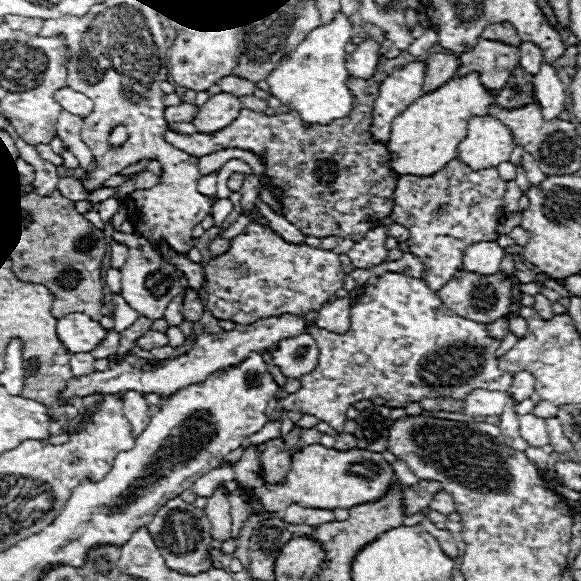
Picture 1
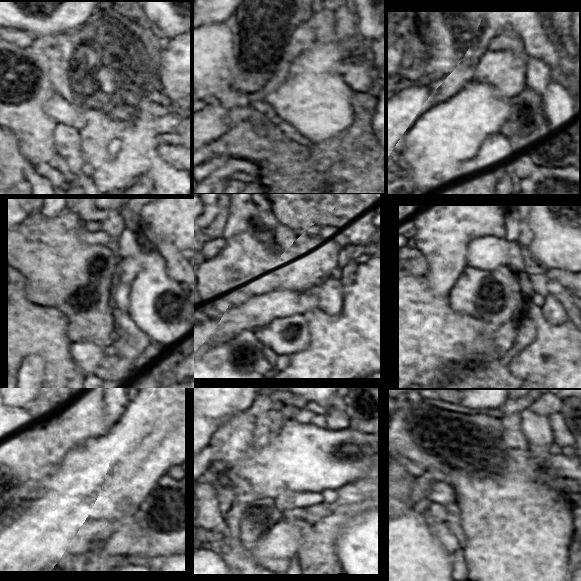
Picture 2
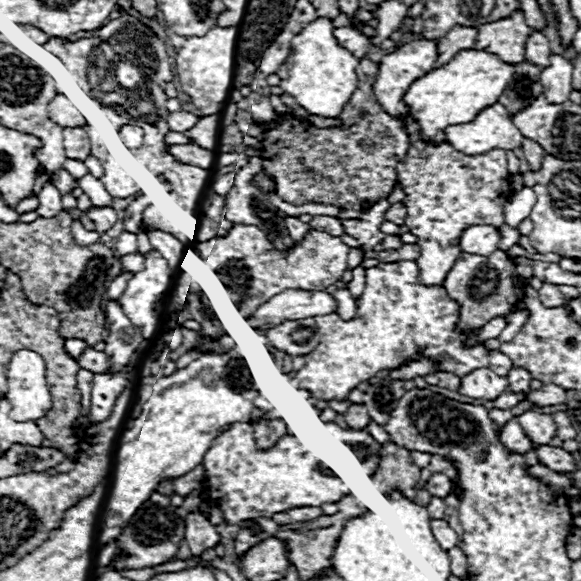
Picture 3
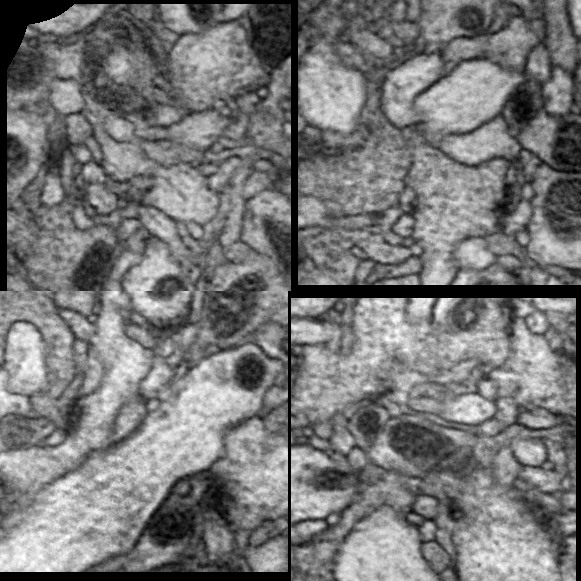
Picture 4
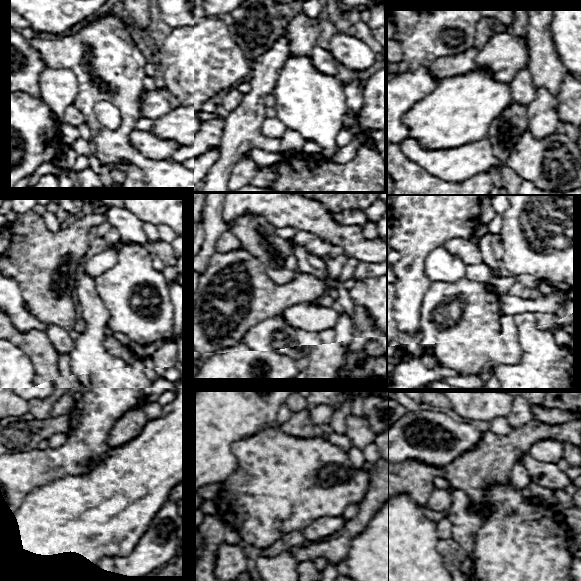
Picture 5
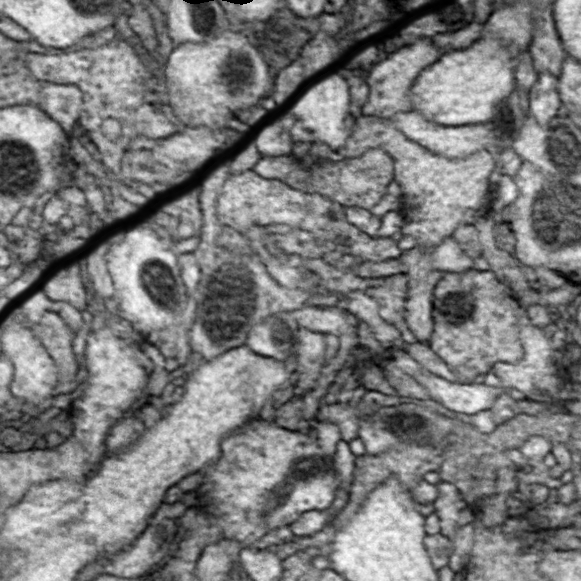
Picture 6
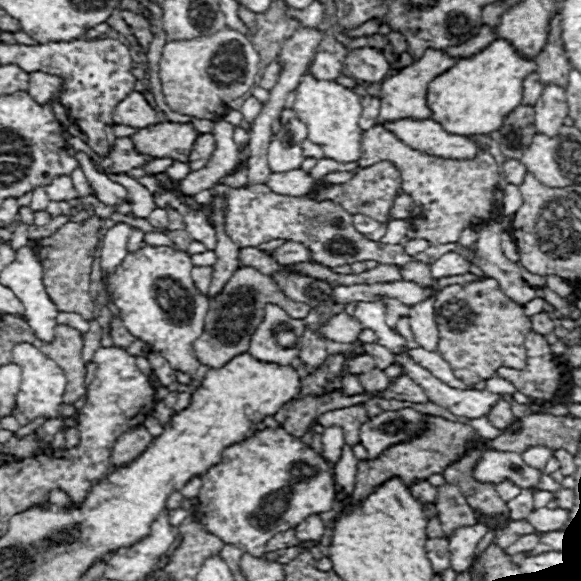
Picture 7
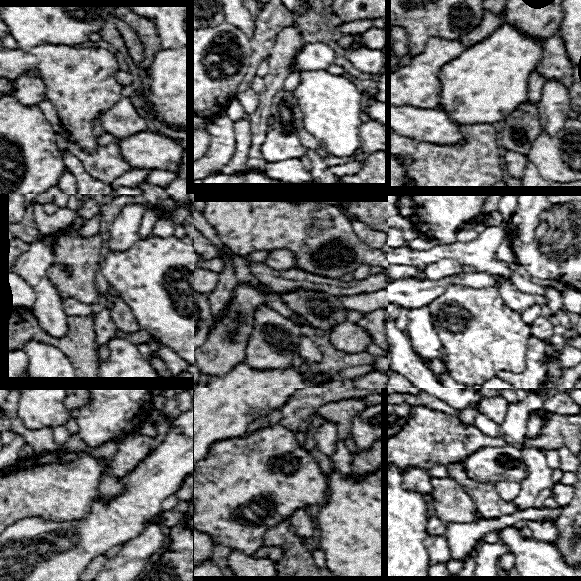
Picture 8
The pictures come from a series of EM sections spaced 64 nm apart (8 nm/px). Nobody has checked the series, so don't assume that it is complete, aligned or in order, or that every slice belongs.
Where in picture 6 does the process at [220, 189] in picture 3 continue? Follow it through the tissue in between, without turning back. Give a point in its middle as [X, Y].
[245, 161]

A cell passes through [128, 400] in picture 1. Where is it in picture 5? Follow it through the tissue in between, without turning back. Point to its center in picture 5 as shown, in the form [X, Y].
[130, 425]

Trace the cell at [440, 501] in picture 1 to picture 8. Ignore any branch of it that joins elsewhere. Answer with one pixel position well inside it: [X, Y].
[413, 480]

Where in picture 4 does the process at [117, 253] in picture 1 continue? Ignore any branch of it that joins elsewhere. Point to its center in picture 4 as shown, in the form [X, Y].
[137, 242]

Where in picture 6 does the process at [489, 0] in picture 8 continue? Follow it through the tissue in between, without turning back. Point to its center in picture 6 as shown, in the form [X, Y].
[484, 4]

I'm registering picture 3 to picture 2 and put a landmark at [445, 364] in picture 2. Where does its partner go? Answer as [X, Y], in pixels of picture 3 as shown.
[441, 342]

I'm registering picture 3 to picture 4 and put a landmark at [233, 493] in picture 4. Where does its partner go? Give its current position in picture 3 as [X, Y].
[219, 495]

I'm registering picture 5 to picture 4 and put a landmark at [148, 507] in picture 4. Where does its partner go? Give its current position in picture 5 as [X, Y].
[148, 509]

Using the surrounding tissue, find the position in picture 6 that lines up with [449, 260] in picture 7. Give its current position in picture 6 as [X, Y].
[444, 253]

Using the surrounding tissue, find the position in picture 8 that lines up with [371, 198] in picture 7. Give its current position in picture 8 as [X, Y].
[371, 206]

